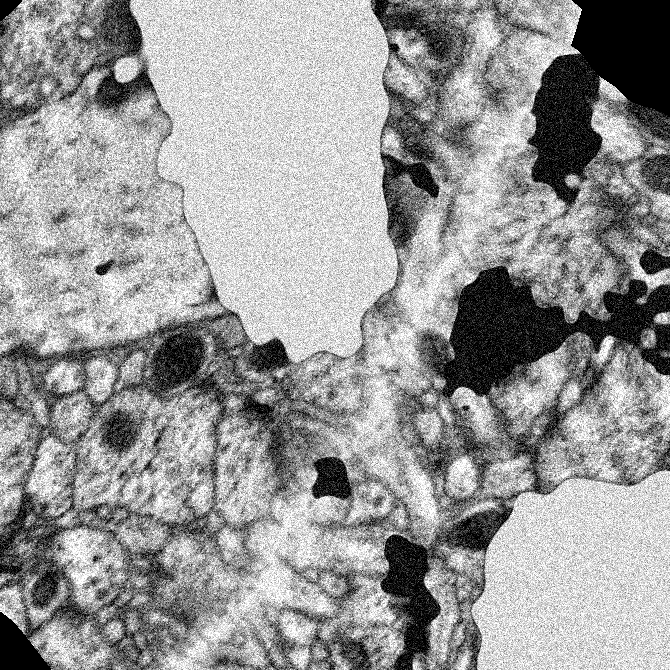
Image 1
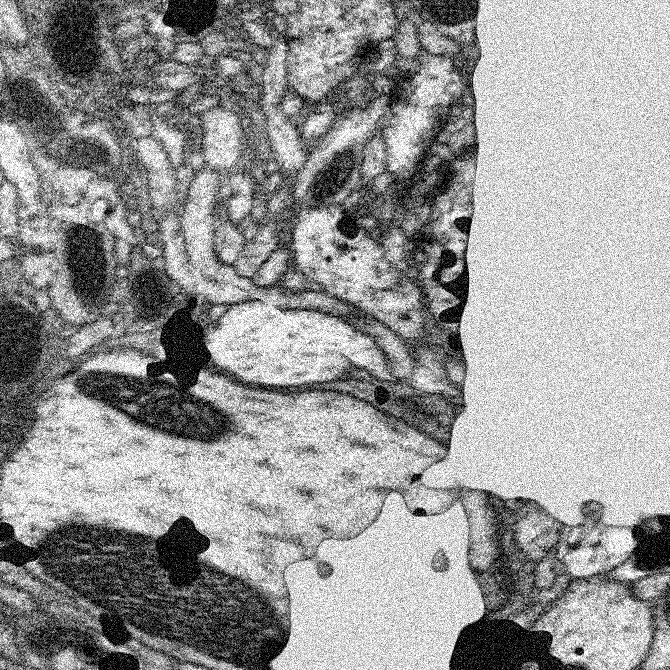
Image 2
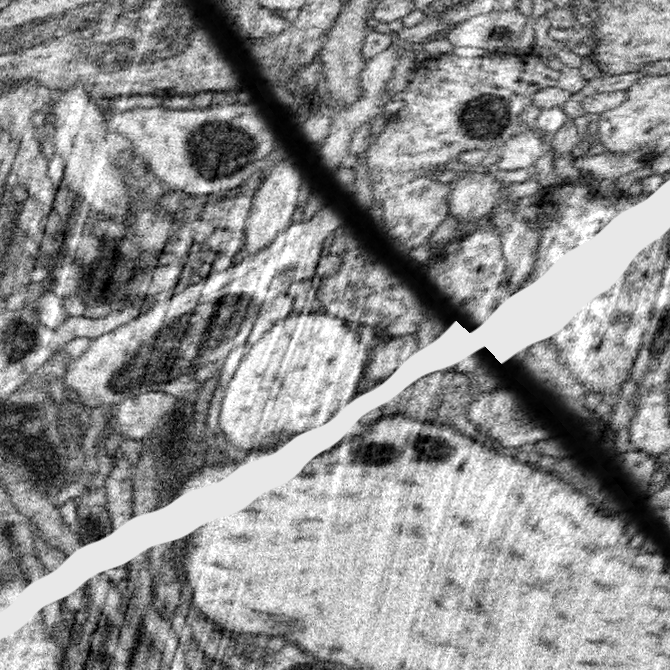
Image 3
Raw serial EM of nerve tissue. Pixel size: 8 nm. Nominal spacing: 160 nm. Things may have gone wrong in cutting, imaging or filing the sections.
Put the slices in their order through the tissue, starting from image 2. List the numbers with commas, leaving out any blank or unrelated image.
2, 1, 3

